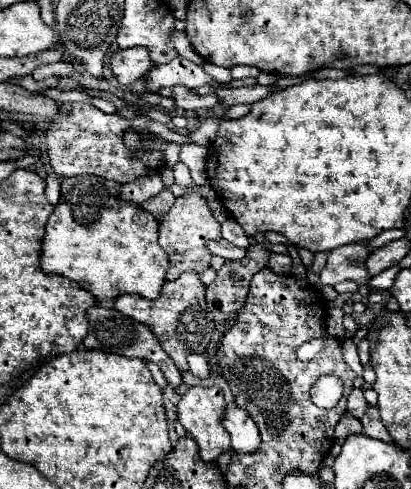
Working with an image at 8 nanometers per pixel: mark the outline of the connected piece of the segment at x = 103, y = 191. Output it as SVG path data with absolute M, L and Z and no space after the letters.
M97 175L61 179L61 201L45 227L43 271L59 273L79 283L99 301L125 293L157 297L169 267L169 257L157 243L159 223L137 203L123 201L119 189L119 183Z

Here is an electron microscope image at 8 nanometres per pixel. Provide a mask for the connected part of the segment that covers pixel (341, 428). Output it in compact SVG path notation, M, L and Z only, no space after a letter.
M349 411L341 417L341 421L335 427L335 435L337 437L347 437L351 433L359 433L361 431L361 421L357 417L353 417Z

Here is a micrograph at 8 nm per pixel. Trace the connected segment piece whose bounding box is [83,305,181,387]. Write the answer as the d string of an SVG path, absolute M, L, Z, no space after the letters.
M91 307L87 311L87 321L89 321L89 331L83 339L83 347L87 349L99 349L99 351L107 351L107 353L117 353L123 357L139 357L139 359L149 359L153 363L157 363L165 375L165 379L169 381L169 385L179 387L181 385L181 373L175 367L173 359L163 351L159 339L155 337L155 333L145 325L145 323L137 323L131 321L129 317L119 317L119 311L115 309L105 309L105 307Z

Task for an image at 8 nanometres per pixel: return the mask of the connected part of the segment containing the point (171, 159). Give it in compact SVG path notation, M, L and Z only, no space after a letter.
M168 143L164 150L164 160L168 167L173 167L179 161L179 145Z

